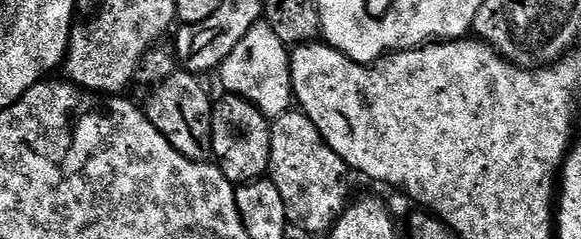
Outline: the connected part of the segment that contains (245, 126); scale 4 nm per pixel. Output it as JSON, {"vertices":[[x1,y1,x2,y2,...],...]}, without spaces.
{"vertices":[[232,95,222,96,222,101,218,100,213,106,213,144,211,146,212,160,223,171,223,175,233,186,238,187,247,184,249,181,257,181,264,178,269,172,269,164,271,163,271,121,270,118,264,117,259,111,259,107,255,107,251,101,243,99,242,97,235,97]]}

